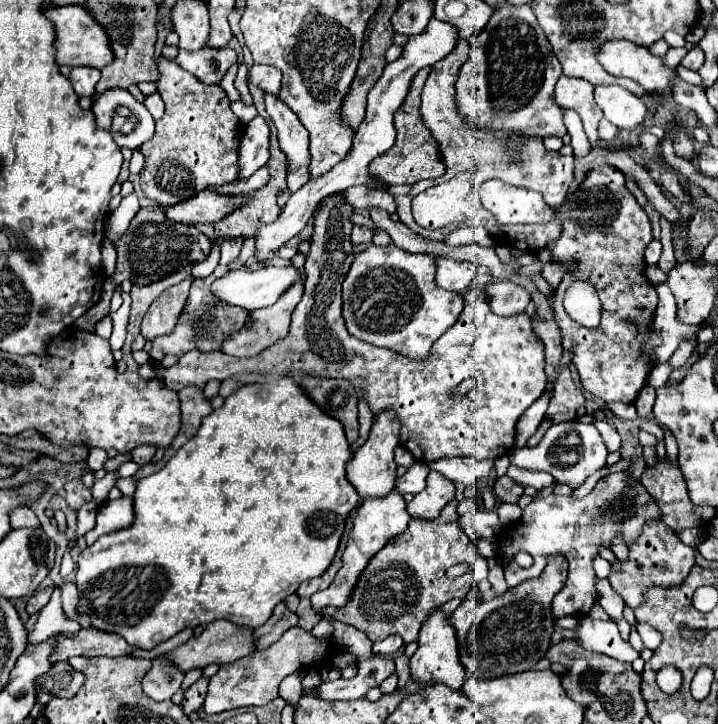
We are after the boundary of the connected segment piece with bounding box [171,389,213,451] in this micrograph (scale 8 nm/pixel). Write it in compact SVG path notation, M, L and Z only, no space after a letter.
M181 389L179 391L179 399L181 399L181 413L183 413L181 421L183 421L183 425L181 425L177 437L171 443L171 447L175 451L181 449L197 433L197 429L201 425L201 419L213 411L209 401L203 401L203 393L201 391Z

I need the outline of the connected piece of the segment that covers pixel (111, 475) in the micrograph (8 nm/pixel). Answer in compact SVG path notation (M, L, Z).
M110 471L103 478L96 480L92 487L92 499L99 505L104 503L117 479L115 471Z

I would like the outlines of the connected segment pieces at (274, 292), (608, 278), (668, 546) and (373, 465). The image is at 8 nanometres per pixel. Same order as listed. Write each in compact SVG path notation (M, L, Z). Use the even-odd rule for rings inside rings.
M287 265L287 267L267 267L261 271L247 271L247 269L237 269L231 271L229 275L217 279L211 285L211 291L215 297L219 297L221 301L229 303L229 305L239 305L245 309L261 309L261 307L269 307L273 303L277 303L277 299L281 299L281 295L293 285L305 281L305 273L299 271L295 265Z
M609 165L595 167L587 173L583 185L565 199L563 219L561 237L553 245L547 245L553 259L577 259L577 263L567 267L553 301L555 319L563 335L563 349L573 349L573 363L589 393L607 403L633 403L651 371L645 353L659 345L659 339L653 335L653 313L659 299L655 287L643 277L643 251L653 239L649 219L625 187L625 175ZM577 279L589 281L601 299L601 325L597 329L583 327L565 313L565 291Z
M661 521L647 523L643 535L633 543L629 551L629 561L611 567L609 583L623 597L625 605L635 609L643 599L645 591L651 587L679 587L685 583L691 567L695 565L695 551L679 541L679 537Z
M381 411L381 415L373 417L373 425L371 425L367 441L349 459L347 479L353 483L353 487L361 495L361 499L387 495L395 487L397 465L393 461L393 453L401 445L397 441L397 435L401 435L401 423L397 423L397 419L393 419L393 411Z

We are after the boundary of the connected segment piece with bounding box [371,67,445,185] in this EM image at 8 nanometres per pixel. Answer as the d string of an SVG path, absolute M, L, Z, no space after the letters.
M423 67L421 71L417 71L417 75L413 77L413 83L409 87L407 99L401 103L401 107L395 113L395 121L393 121L395 129L397 129L395 145L389 151L385 151L381 157L373 159L373 163L371 163L371 173L375 177L379 177L381 181L385 181L387 185L413 185L421 179L435 179L435 177L445 175L445 163L439 155L437 141L425 129L425 125L421 121L421 113L419 113L421 87L423 87L425 79L429 77L429 71L431 71L431 67Z

